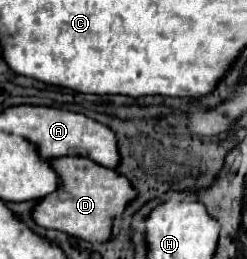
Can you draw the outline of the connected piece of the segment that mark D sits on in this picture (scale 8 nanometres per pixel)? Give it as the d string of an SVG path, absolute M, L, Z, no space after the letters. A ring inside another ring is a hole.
M55 157L49 161L53 171L59 175L59 189L37 201L31 209L31 217L39 227L65 231L85 241L107 241L111 239L111 223L117 211L123 211L125 203L135 197L131 183L113 169L95 165L83 157Z

